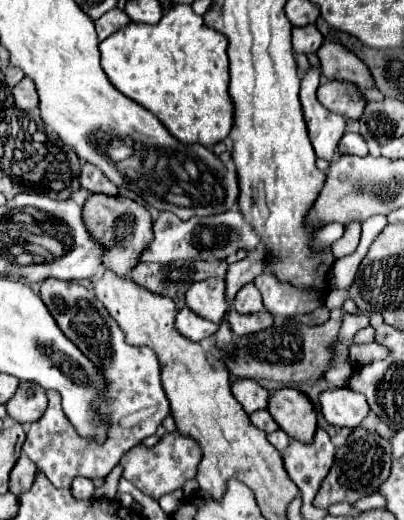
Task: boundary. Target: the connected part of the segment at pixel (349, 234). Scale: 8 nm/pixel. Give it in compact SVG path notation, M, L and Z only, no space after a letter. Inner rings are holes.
M351 222L351 224L345 226L345 234L331 246L331 254L335 256L335 260L351 254L357 248L359 234L361 234L361 224L359 222Z

